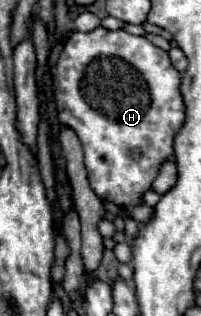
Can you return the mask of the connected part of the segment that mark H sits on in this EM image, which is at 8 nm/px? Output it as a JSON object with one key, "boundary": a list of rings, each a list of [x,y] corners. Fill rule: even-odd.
{"boundary":[[[98,27],[90,33],[80,33],[80,31],[72,31],[60,57],[58,57],[58,63],[56,63],[56,107],[58,107],[58,117],[60,117],[60,125],[68,125],[76,131],[80,143],[82,143],[82,149],[84,149],[84,163],[86,163],[86,171],[88,171],[88,181],[90,181],[90,187],[94,189],[94,193],[100,197],[100,199],[106,199],[106,201],[112,201],[116,203],[118,207],[122,209],[128,209],[130,205],[138,205],[142,203],[142,193],[152,189],[152,181],[154,177],[158,175],[158,167],[162,161],[166,161],[168,157],[172,157],[172,143],[174,143],[174,135],[178,133],[178,129],[182,127],[184,123],[184,99],[180,95],[180,73],[172,67],[170,59],[168,59],[168,53],[156,45],[152,45],[146,37],[136,37],[136,35],[130,35],[128,31],[124,29],[118,29],[118,31],[108,31],[104,27]]]}

